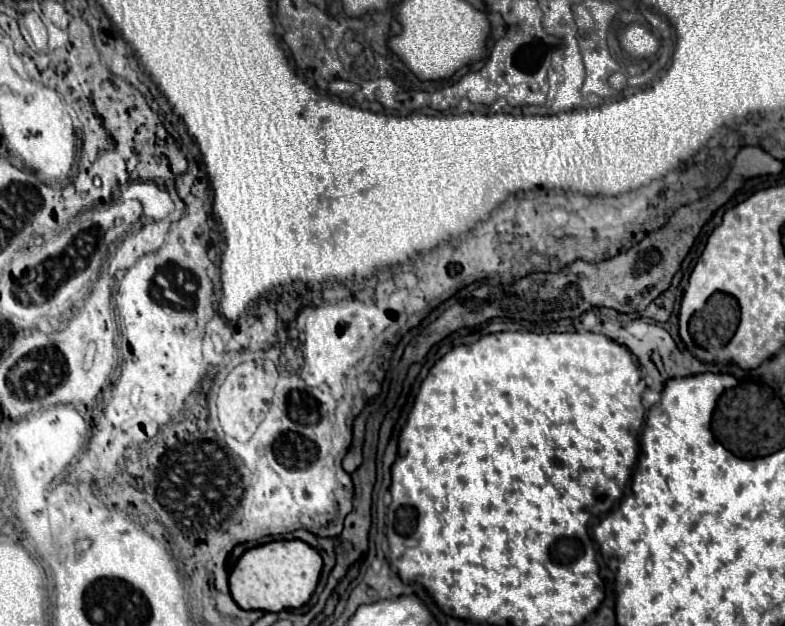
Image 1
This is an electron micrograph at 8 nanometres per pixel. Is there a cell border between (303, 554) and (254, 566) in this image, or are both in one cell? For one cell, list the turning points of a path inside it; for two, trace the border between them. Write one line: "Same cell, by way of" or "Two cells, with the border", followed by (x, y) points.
Same cell, by way of (279, 566)

